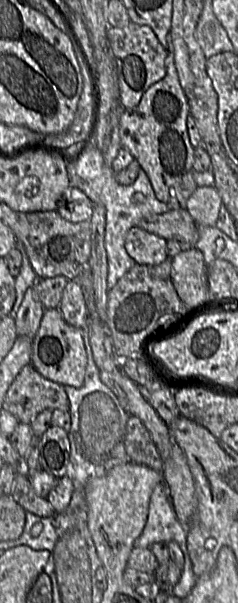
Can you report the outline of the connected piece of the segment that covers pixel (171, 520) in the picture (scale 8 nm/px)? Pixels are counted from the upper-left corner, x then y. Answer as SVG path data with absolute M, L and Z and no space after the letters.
M159 484L151 495L147 523L136 546L149 549L157 542L174 541L187 552L187 535L188 527L178 520L166 485Z

